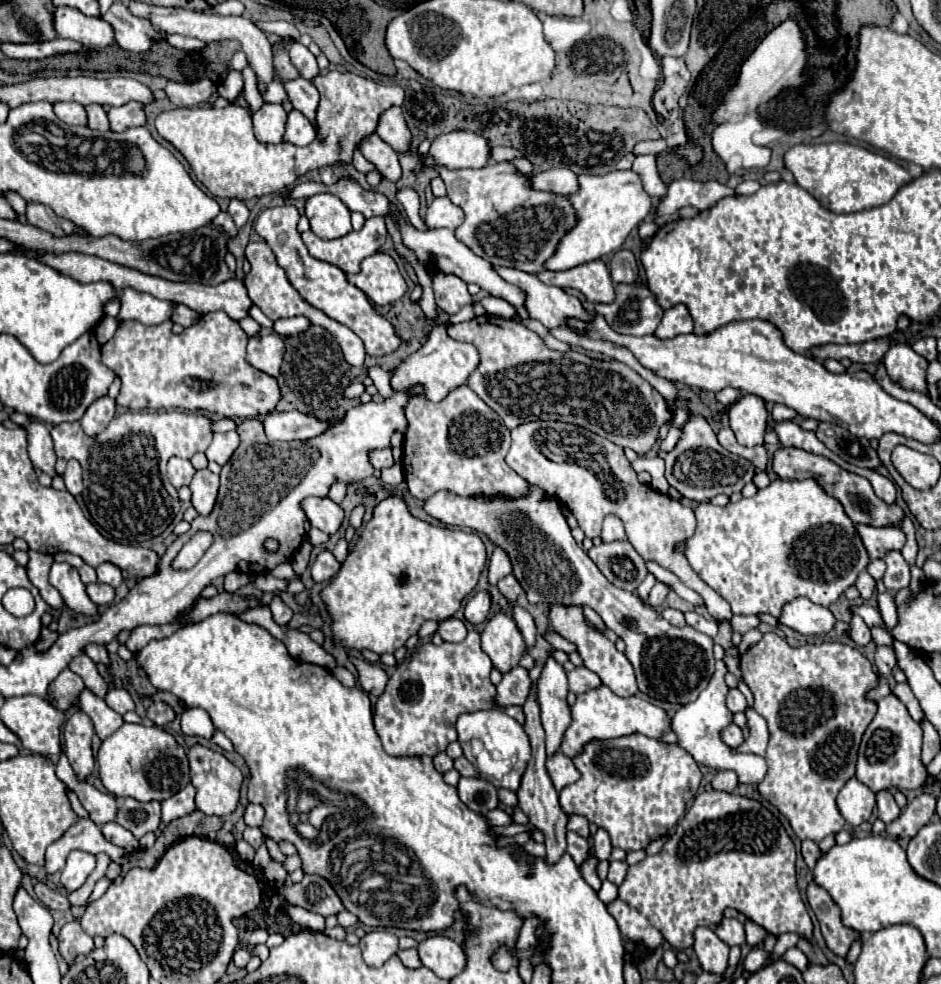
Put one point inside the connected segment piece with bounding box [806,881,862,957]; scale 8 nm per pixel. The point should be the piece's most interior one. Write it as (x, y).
(838, 938)

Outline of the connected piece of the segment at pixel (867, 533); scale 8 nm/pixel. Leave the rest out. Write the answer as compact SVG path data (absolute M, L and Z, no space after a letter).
M856 525L856 529L870 559L882 559L888 551L900 551L904 547L904 531L900 527Z

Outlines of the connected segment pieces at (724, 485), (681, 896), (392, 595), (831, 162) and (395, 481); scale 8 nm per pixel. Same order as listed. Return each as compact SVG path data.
M692 415L692 419L682 429L682 437L676 443L676 447L666 453L664 463L666 463L664 477L666 477L668 485L674 487L676 491L680 491L686 499L692 499L698 503L710 501L720 493L724 493L724 495L738 493L738 491L742 491L742 487L746 483L752 483L752 479L756 475L756 469L754 469L754 465L750 465L750 461L726 451L718 443L716 433L712 431L712 427L708 425L708 421L702 415Z
M708 791L694 799L662 851L628 867L628 875L620 885L620 899L638 909L678 951L692 947L696 927L714 929L726 907L736 909L776 937L790 931L800 937L812 937L812 919L796 887L796 847L792 839L762 803L726 791Z
M388 497L374 509L372 519L362 527L360 539L348 553L336 577L320 591L332 619L332 637L344 649L370 649L378 655L394 653L408 641L408 637L420 631L424 621L450 619L460 609L464 597L476 587L484 567L486 547L478 535L420 521L408 513L404 499Z
M852 143L796 145L786 153L784 163L794 173L796 183L816 197L822 207L834 213L852 213L880 207L888 203L902 185L914 179L896 161Z
M392 465L382 471L382 481L388 485L400 485L404 481L404 469L400 465Z

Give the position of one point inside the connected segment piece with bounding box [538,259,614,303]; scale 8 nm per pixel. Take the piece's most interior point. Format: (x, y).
(592, 279)

